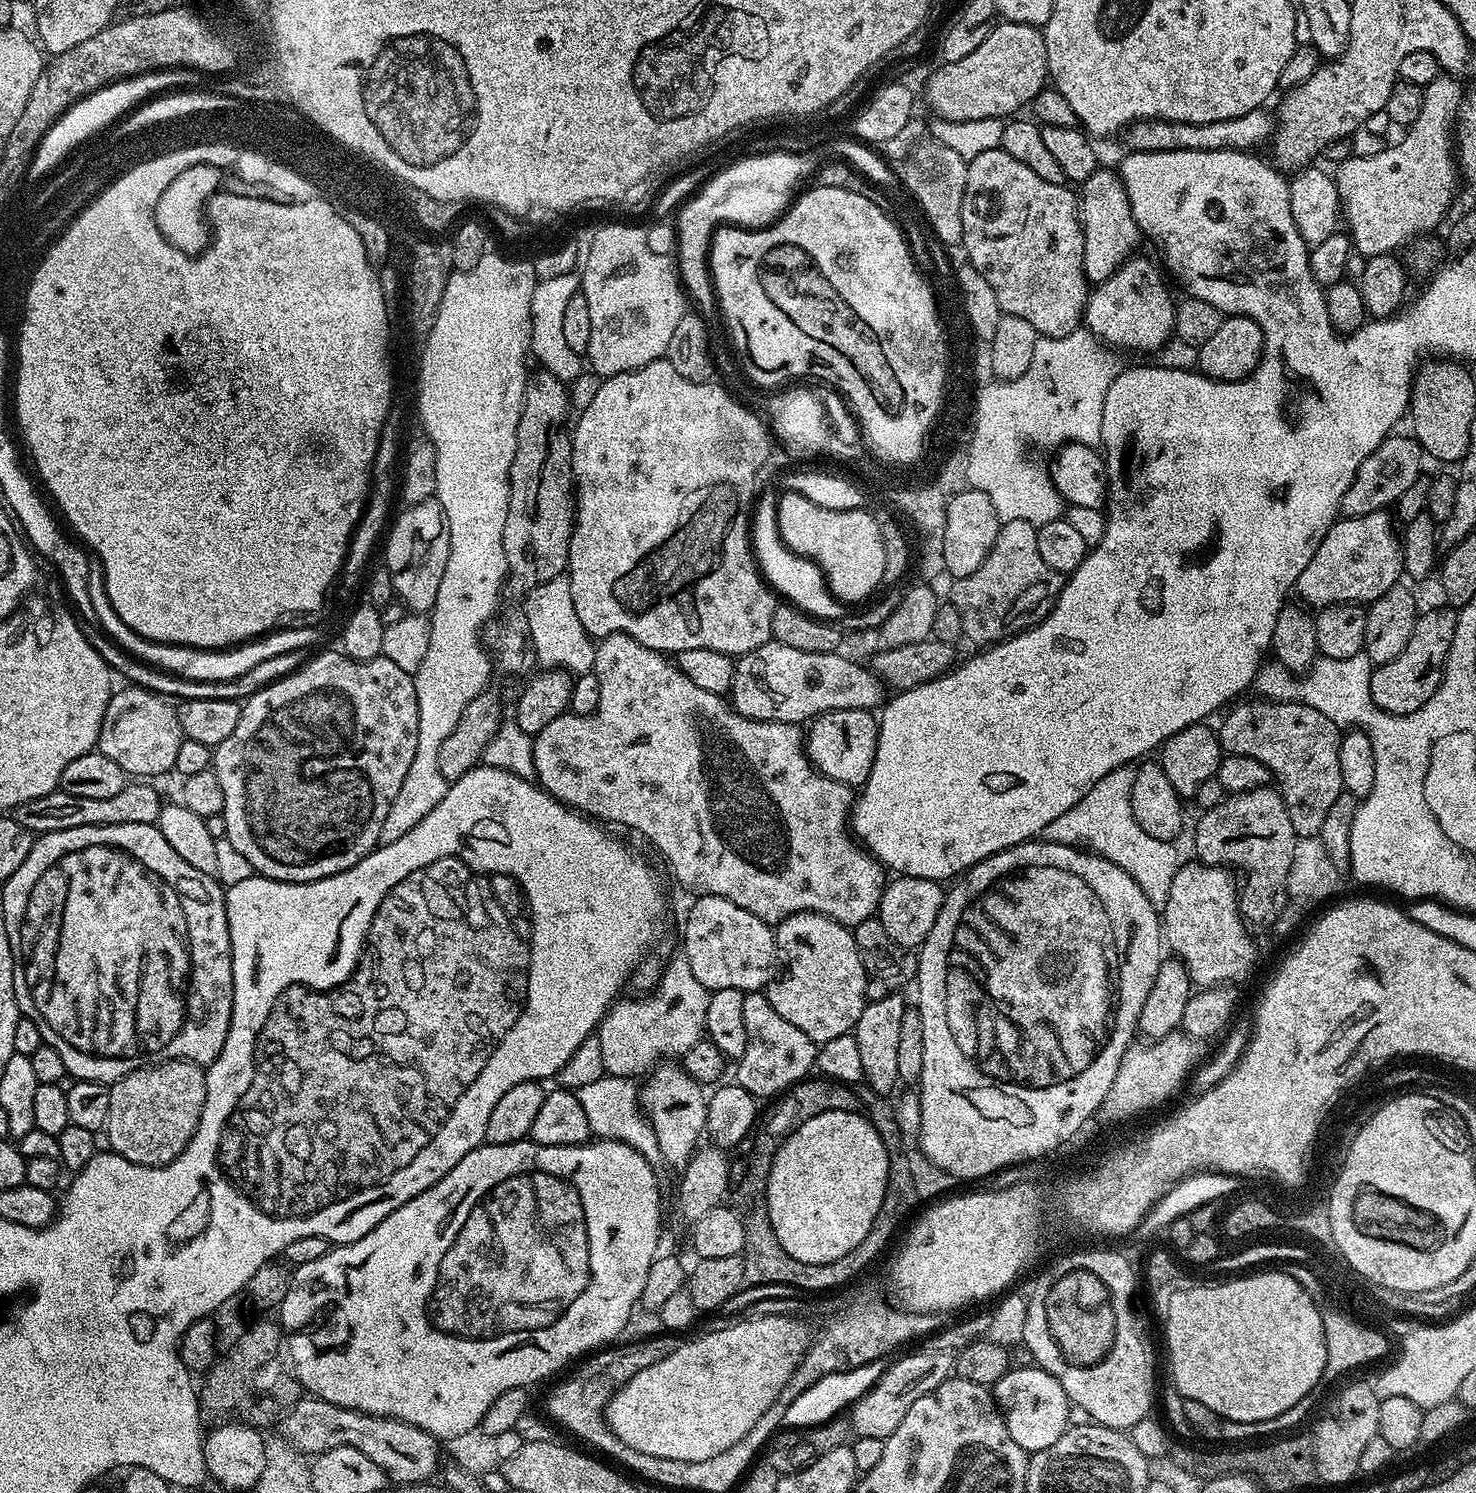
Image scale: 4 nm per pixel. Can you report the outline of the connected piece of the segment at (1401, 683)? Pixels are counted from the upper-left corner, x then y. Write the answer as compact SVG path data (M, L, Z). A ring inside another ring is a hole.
M1443 607L1432 608L1429 612L1421 611L1416 617L1416 625L1410 634L1410 642L1406 642L1406 650L1402 650L1402 654L1398 654L1398 658L1394 658L1385 664L1377 664L1371 669L1370 694L1374 698L1376 705L1383 712L1387 712L1389 717L1405 716L1414 710L1418 710L1431 698L1434 690L1438 690L1438 686L1442 682L1446 658L1448 657L1450 646L1454 642L1454 630L1458 619L1457 613L1451 607Z

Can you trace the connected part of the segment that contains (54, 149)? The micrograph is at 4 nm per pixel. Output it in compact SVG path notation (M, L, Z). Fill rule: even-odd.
M165 69L152 73L144 73L140 76L128 77L124 80L117 80L98 91L91 92L78 102L74 103L64 112L62 118L58 120L46 132L42 142L36 147L36 152L28 164L26 173L27 179L45 179L58 167L61 167L82 145L97 137L100 133L107 131L110 124L118 118L123 119L131 113L139 104L149 101L152 97L160 93L178 88L180 84L186 83L191 76L187 69Z

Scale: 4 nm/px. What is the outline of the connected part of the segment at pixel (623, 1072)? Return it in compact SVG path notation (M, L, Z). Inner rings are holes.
M676 954L668 965L663 965L654 991L645 995L648 996L645 1000L621 999L608 1009L601 1020L598 1035L605 1073L627 1077L636 1074L632 1072L648 1074L661 1063L662 1058L683 1057L684 1052L705 1035L709 995L708 988L694 978L688 959L683 954Z

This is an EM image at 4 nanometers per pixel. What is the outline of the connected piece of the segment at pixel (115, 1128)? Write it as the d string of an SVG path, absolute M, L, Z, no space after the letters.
M166 1060L134 1069L108 1089L107 1147L135 1164L161 1168L190 1142L206 1102L205 1069L188 1060Z

